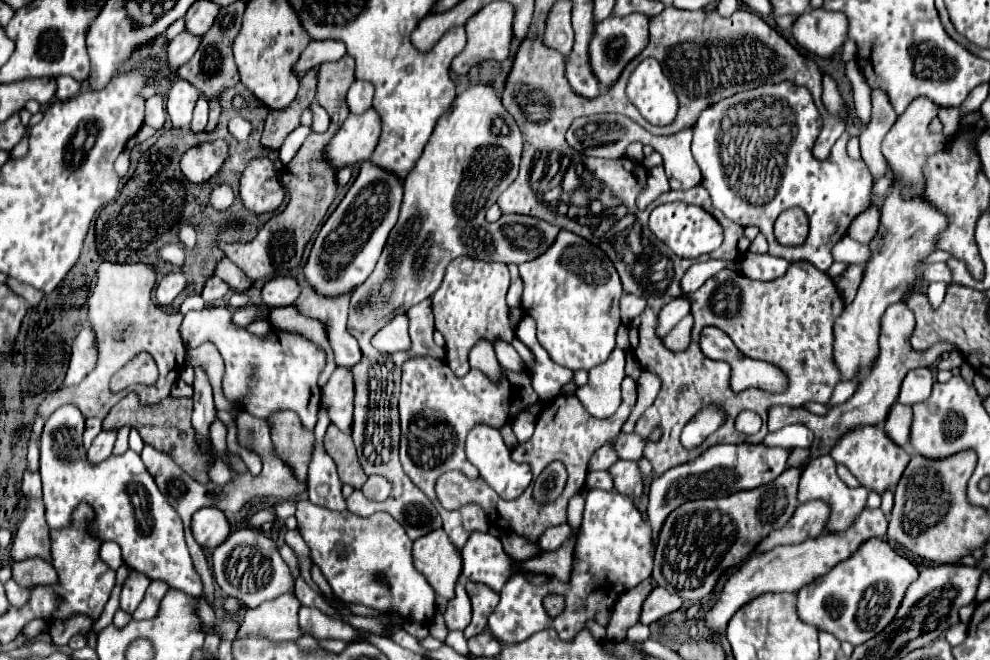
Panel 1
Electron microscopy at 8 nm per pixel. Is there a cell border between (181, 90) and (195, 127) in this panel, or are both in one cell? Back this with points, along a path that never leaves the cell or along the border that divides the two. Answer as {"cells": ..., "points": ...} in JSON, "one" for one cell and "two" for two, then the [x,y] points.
{"cells":"two","points":[[188,129],[190,123],[192,122],[193,110],[196,101],[201,97]]}

